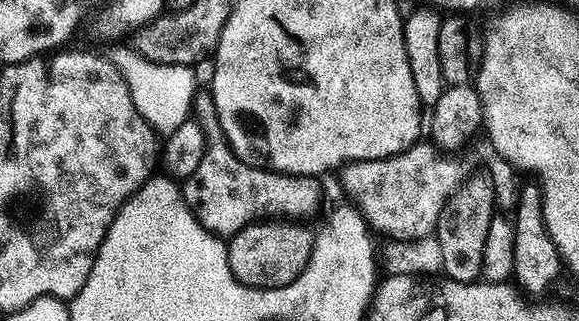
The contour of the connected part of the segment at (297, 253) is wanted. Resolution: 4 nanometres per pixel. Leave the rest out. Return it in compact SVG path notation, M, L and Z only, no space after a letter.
M259 221L250 223L244 229L229 236L226 243L228 265L236 277L249 287L283 287L296 277L308 265L310 254L316 242L313 230L309 231L302 223L294 221Z

